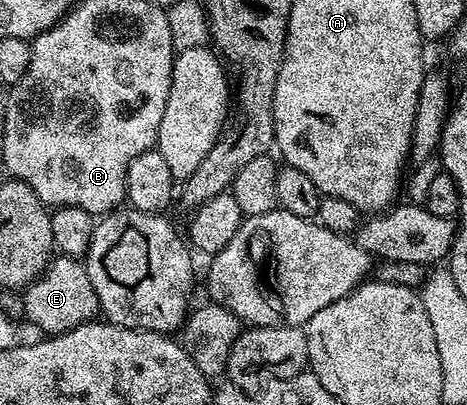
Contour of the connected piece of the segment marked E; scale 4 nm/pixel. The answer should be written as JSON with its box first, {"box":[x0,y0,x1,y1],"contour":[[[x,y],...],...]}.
{"box":[22,255,101,334],"contour":[[[56,255],[47,268],[27,285],[22,296],[22,315],[44,334],[66,332],[69,328],[90,324],[101,312],[97,290],[93,290],[93,282],[89,282],[86,263],[74,256]]]}

